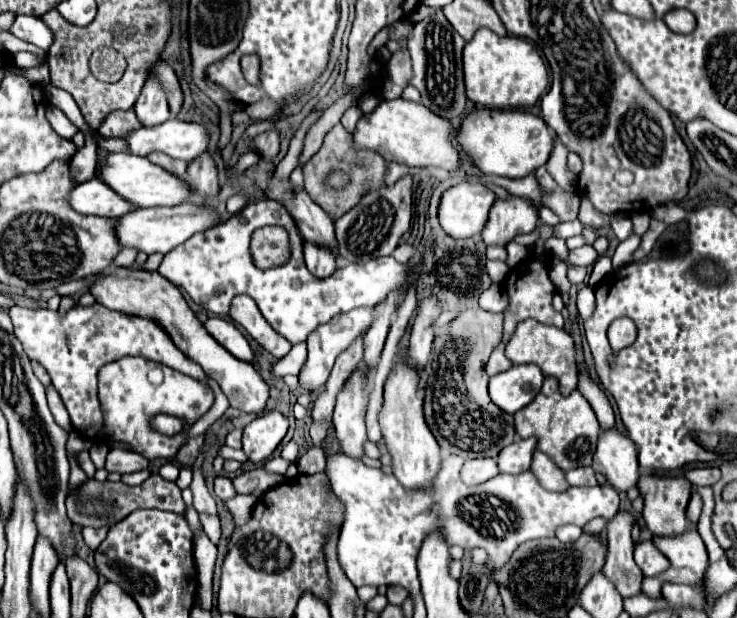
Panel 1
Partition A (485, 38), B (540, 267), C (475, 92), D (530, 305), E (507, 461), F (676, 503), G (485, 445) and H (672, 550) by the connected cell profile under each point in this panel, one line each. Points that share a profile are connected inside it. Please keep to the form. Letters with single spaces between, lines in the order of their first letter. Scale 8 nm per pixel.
A C
B D
E
F
G
H

